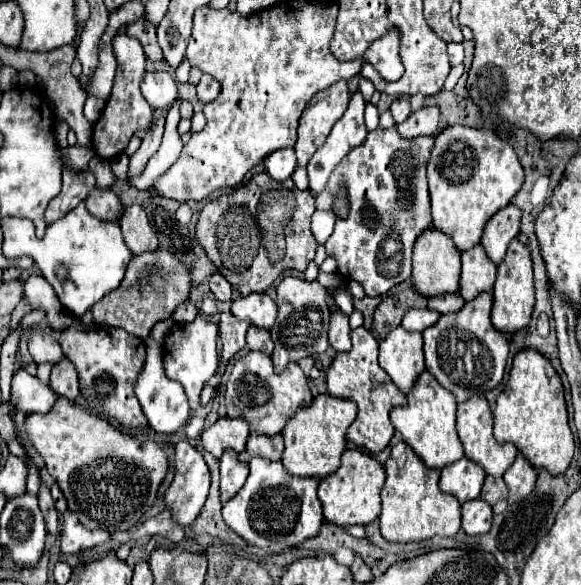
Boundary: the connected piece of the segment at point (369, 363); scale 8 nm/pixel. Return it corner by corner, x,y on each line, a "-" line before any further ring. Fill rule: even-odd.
361,326
351,330
351,342
353,342
353,348
347,354
337,352
337,356
333,358
327,370
327,388
329,388
329,394
333,394
335,398
349,398
357,402
359,412
355,422
347,430
347,440
359,446
365,446
369,452
377,454
389,446
395,434
395,428
389,420
391,408
405,404
407,396
393,384
387,372
379,366
377,362
379,342
367,328

